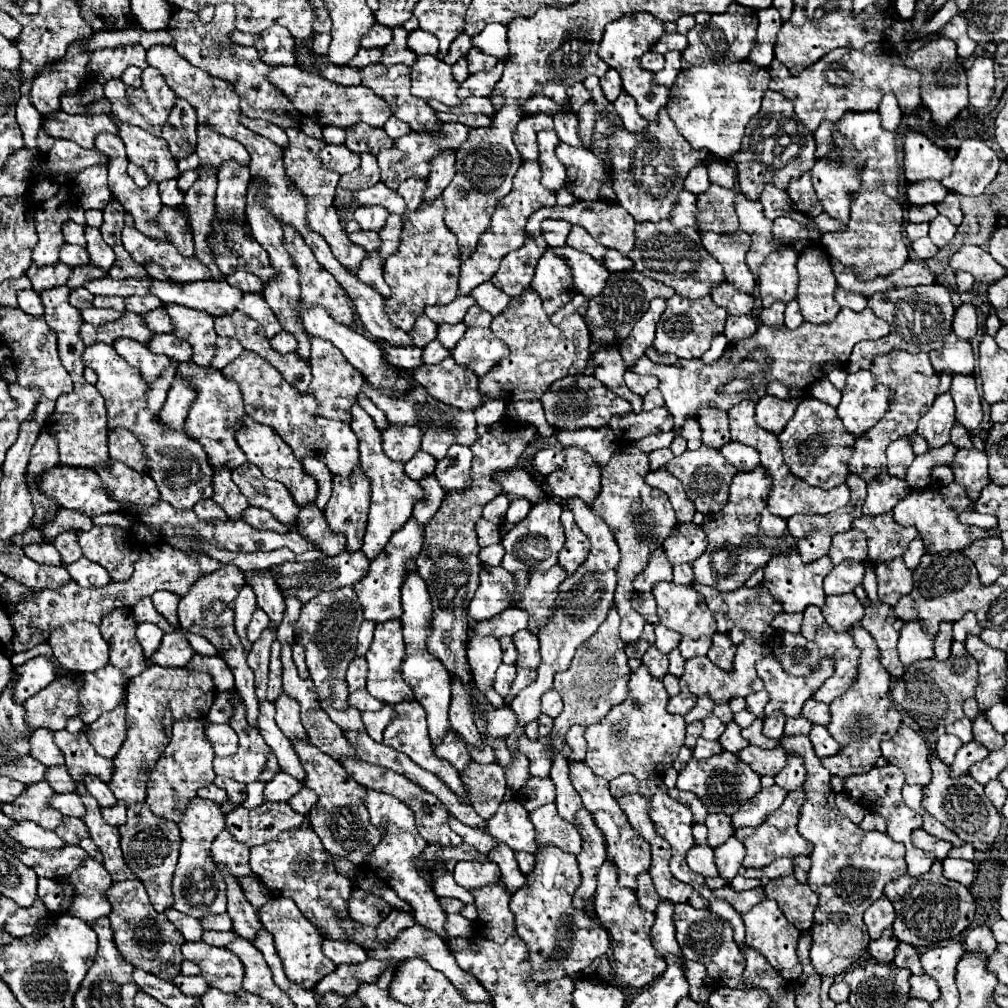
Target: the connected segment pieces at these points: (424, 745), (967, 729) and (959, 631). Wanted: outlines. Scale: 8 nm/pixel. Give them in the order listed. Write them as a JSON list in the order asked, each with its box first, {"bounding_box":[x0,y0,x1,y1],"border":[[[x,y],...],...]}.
[{"bounding_box":[383,700,471,806],"border":[[[413,700],[413,702],[401,702],[401,704],[395,706],[395,710],[397,710],[397,718],[385,728],[383,744],[391,746],[391,748],[395,748],[395,750],[399,750],[399,752],[405,752],[415,764],[419,764],[421,768],[433,772],[443,784],[447,784],[447,788],[451,788],[451,790],[457,794],[457,798],[459,798],[463,804],[469,806],[469,804],[471,804],[471,798],[469,798],[469,794],[467,794],[465,784],[461,782],[461,778],[457,776],[457,772],[453,772],[453,768],[449,768],[449,764],[445,764],[441,758],[435,756],[435,752],[433,752],[433,748],[431,748],[431,742],[429,742],[429,736],[427,736],[427,714],[425,714],[425,710],[421,708],[421,704],[419,704],[417,700]]]},{"bounding_box":[945,716,973,742],"border":[[[963,716],[961,720],[945,726],[945,730],[949,734],[955,734],[957,738],[961,738],[961,742],[971,742],[973,740],[973,736],[971,736],[971,720],[967,716]]]},{"bounding_box":[953,612,983,642],"border":[[[967,612],[961,620],[955,622],[955,626],[953,626],[953,638],[955,638],[957,642],[963,642],[969,634],[981,634],[981,630],[983,630],[983,628],[979,626],[975,614],[973,614],[973,612]]]}]

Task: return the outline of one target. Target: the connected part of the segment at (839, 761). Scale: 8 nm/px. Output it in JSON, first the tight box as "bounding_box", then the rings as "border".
{"bounding_box":[823,628,901,778],"border":[[[853,628],[851,634],[855,640],[855,646],[861,650],[857,678],[853,682],[853,688],[849,688],[843,696],[833,700],[829,706],[833,720],[827,726],[827,730],[841,744],[841,750],[837,752],[837,756],[823,760],[823,766],[833,776],[841,776],[841,778],[847,778],[853,774],[863,774],[863,772],[869,772],[871,768],[875,768],[875,762],[881,756],[879,744],[883,740],[891,740],[895,736],[897,728],[901,726],[901,716],[889,698],[891,676],[879,662],[875,640],[863,628]]]}

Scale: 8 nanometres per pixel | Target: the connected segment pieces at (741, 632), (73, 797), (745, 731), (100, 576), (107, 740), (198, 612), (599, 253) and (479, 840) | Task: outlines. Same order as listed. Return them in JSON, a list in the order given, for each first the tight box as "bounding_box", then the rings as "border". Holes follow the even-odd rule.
[{"bounding_box":[693,584,783,644],"border":[[[693,584],[693,588],[707,600],[707,606],[711,608],[711,612],[717,618],[717,632],[725,634],[733,644],[741,644],[745,638],[753,638],[759,636],[769,624],[771,620],[783,612],[783,606],[779,600],[775,600],[771,596],[771,592],[765,586],[757,586],[757,588],[737,588],[733,592],[721,592],[717,588],[705,586],[705,584]]]},{"bounding_box":[51,792,85,818],"border":[[[71,792],[71,794],[55,794],[51,802],[53,802],[53,808],[57,808],[63,816],[77,816],[77,818],[85,816],[83,800],[75,792]]]},{"bounding_box":[741,718,779,748],"border":[[[757,718],[751,726],[741,728],[741,736],[747,738],[753,746],[759,746],[759,748],[773,748],[773,746],[777,746],[779,740],[769,740],[767,736],[761,734],[761,728],[763,728],[763,718]]]},{"bounding_box":[67,556,111,588],"border":[[[81,556],[77,562],[69,564],[67,566],[67,572],[83,588],[89,588],[89,586],[105,586],[111,580],[109,574],[105,572],[105,568],[101,568],[93,560],[87,560],[85,556]]]},{"bounding_box":[87,704,125,758],"border":[[[119,704],[115,710],[101,714],[87,730],[91,746],[105,758],[113,758],[119,752],[125,736],[125,704]]]},{"bounding_box":[179,564,259,726],"border":[[[223,564],[219,570],[215,570],[211,574],[201,574],[193,582],[189,592],[179,600],[179,624],[181,624],[183,630],[207,638],[217,648],[219,656],[227,662],[227,666],[231,668],[231,672],[235,676],[235,690],[241,694],[241,698],[245,702],[247,720],[249,720],[249,724],[255,726],[257,724],[257,716],[259,716],[259,702],[257,702],[255,684],[253,684],[255,676],[253,676],[253,670],[247,664],[247,652],[243,650],[243,644],[241,644],[239,636],[235,632],[233,610],[229,608],[229,604],[235,600],[235,596],[241,590],[243,584],[245,584],[245,576],[243,576],[243,572],[235,564]],[[217,600],[227,604],[227,608],[221,614],[217,614],[213,610],[213,602],[217,602]]]},{"bounding_box":[567,226,607,264],"border":[[[573,226],[569,236],[567,236],[567,246],[577,248],[581,252],[591,254],[599,264],[605,264],[605,256],[607,256],[607,248],[601,246],[599,242],[595,242],[589,232],[585,232],[581,226]]]},{"bounding_box":[449,816,495,854],"border":[[[449,816],[449,826],[451,826],[451,830],[453,830],[455,834],[459,834],[469,846],[477,848],[477,852],[481,852],[481,854],[487,854],[489,848],[493,848],[493,844],[495,844],[491,834],[481,832],[481,830],[477,830],[477,828],[471,828],[471,826],[465,826],[465,824],[461,824],[455,816]]]}]

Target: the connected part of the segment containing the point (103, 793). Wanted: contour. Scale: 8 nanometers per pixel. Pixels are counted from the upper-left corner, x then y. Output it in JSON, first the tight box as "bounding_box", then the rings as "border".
{"bounding_box":[85,780,117,808],"border":[[[85,780],[85,786],[87,786],[87,792],[99,802],[99,806],[103,808],[111,808],[117,804],[117,798],[113,796],[113,792],[109,790],[109,786],[101,780]]]}

